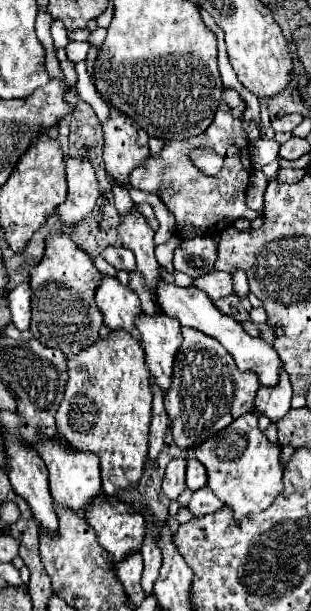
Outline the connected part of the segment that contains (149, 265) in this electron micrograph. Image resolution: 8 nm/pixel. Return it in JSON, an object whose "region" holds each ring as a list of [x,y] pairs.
{"region":[[[132,205],[132,209],[120,217],[120,225],[118,225],[118,241],[132,249],[136,255],[136,267],[138,271],[146,277],[148,287],[154,291],[156,289],[156,281],[160,279],[158,273],[158,261],[154,257],[154,229],[148,225],[148,219],[138,213],[136,205]]]}

